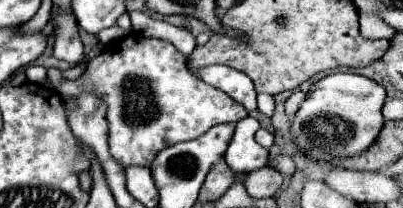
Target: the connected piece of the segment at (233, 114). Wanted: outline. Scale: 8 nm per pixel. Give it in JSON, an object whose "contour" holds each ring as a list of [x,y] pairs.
{"contour":[[[127,35],[121,41],[115,41],[115,45],[103,49],[99,57],[89,61],[89,67],[85,73],[75,81],[63,81],[57,89],[61,95],[95,95],[107,105],[107,125],[109,125],[109,153],[111,157],[127,167],[151,167],[153,159],[159,151],[163,151],[169,145],[195,139],[209,131],[213,125],[219,123],[237,123],[245,119],[249,113],[243,105],[233,101],[227,93],[221,89],[215,89],[195,77],[187,65],[185,57],[167,41],[161,39],[149,39],[141,35]]]}

